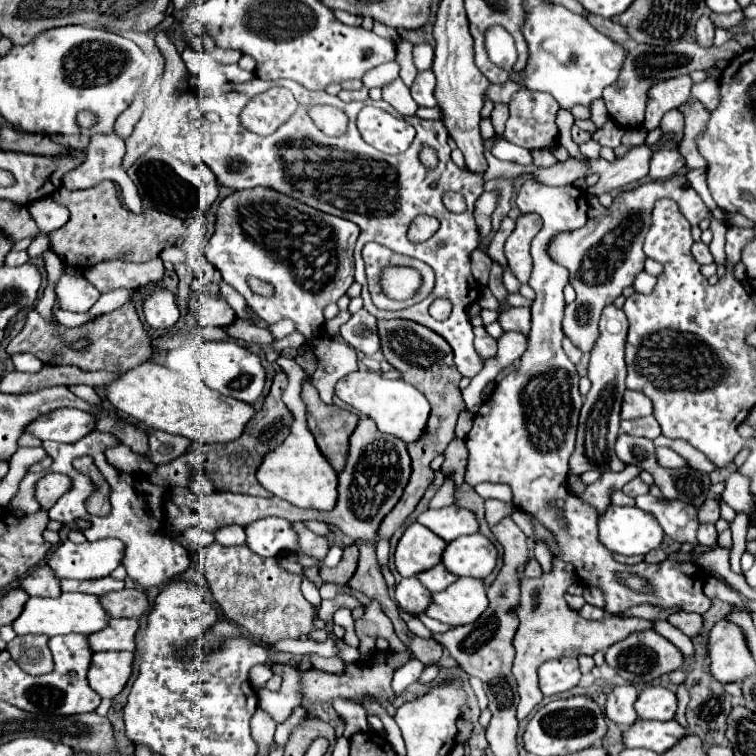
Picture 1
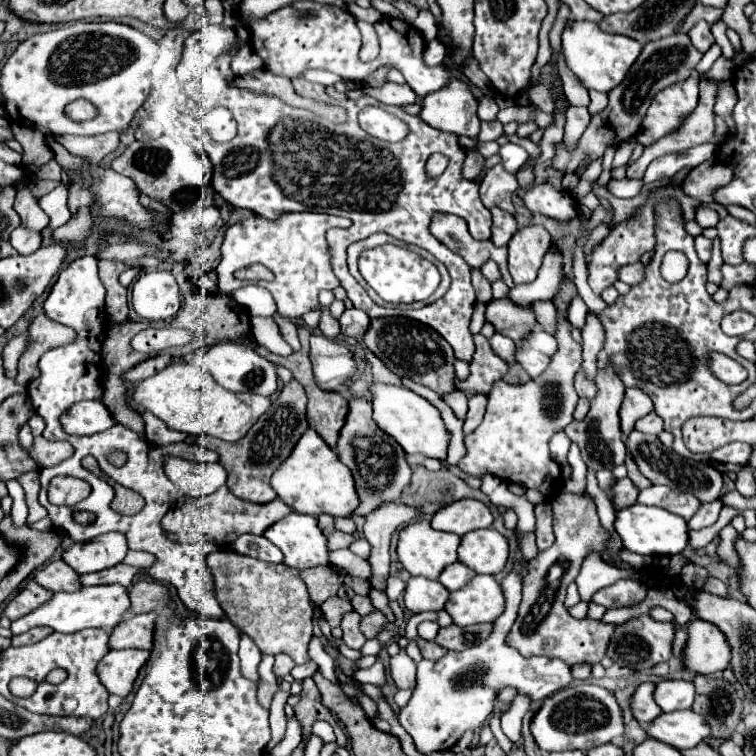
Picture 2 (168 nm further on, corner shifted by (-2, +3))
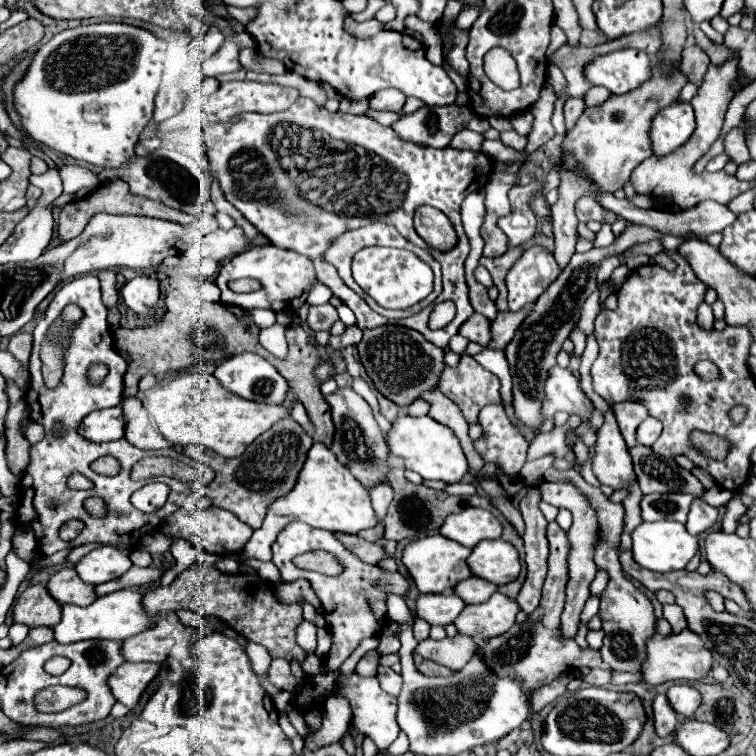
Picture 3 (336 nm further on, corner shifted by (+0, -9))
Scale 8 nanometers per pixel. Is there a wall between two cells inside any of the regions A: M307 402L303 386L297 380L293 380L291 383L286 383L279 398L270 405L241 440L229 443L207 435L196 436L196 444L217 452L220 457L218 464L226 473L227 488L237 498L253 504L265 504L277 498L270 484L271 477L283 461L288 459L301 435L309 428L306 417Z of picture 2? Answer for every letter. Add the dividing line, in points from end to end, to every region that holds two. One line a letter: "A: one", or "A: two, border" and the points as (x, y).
A: one

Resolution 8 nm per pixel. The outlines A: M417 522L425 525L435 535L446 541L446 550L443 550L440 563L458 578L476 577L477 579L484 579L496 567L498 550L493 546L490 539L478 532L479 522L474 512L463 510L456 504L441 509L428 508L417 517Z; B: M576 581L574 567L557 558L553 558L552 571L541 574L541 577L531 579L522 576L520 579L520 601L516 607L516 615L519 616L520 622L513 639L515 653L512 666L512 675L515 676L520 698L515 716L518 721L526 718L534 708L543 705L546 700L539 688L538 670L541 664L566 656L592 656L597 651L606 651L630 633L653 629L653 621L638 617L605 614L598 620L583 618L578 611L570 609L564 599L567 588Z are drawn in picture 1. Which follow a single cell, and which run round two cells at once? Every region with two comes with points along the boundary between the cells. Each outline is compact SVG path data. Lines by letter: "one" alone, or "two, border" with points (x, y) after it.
A: two, border (477, 532), (457, 536), (447, 543)
B: one

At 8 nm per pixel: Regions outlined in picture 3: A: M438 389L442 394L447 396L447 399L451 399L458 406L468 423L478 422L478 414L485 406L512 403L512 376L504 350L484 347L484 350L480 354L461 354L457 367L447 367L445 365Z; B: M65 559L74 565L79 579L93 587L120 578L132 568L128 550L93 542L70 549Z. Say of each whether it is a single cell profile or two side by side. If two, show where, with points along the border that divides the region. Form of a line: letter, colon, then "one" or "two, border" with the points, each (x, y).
A: two, border (474, 355), (498, 379), (502, 403)
B: two, border (103, 545), (91, 549), (74, 565)

